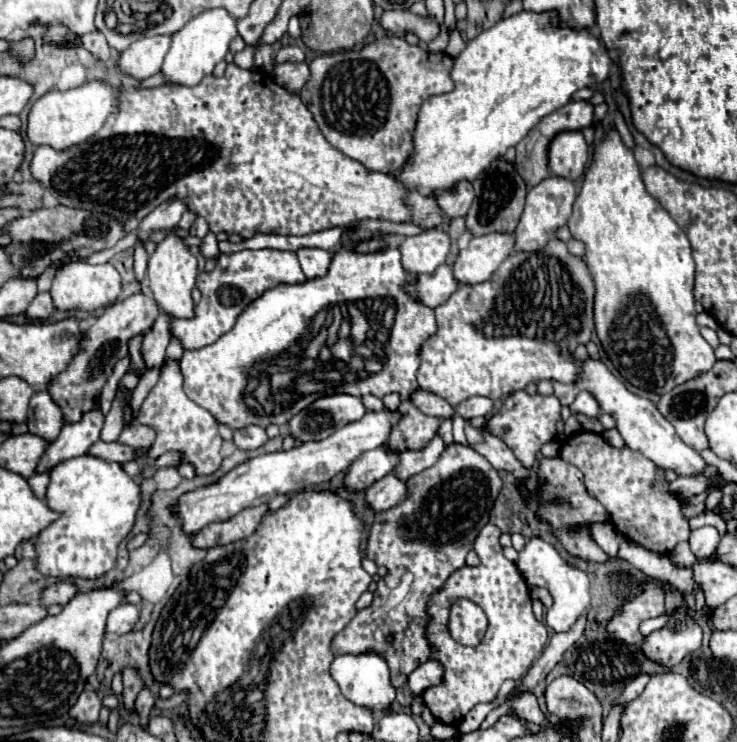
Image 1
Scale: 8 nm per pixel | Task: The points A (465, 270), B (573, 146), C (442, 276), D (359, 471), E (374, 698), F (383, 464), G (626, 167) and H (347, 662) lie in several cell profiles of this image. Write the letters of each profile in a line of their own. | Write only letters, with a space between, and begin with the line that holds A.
A
B
C
D F
E H
G

